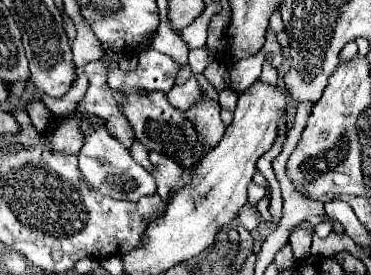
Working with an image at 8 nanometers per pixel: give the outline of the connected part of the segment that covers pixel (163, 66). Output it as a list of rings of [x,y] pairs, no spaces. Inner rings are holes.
[[[155,49],[139,55],[139,67],[135,71],[121,71],[119,67],[109,69],[107,83],[113,91],[127,95],[129,91],[163,91],[167,93],[173,83],[179,65],[173,57]]]

